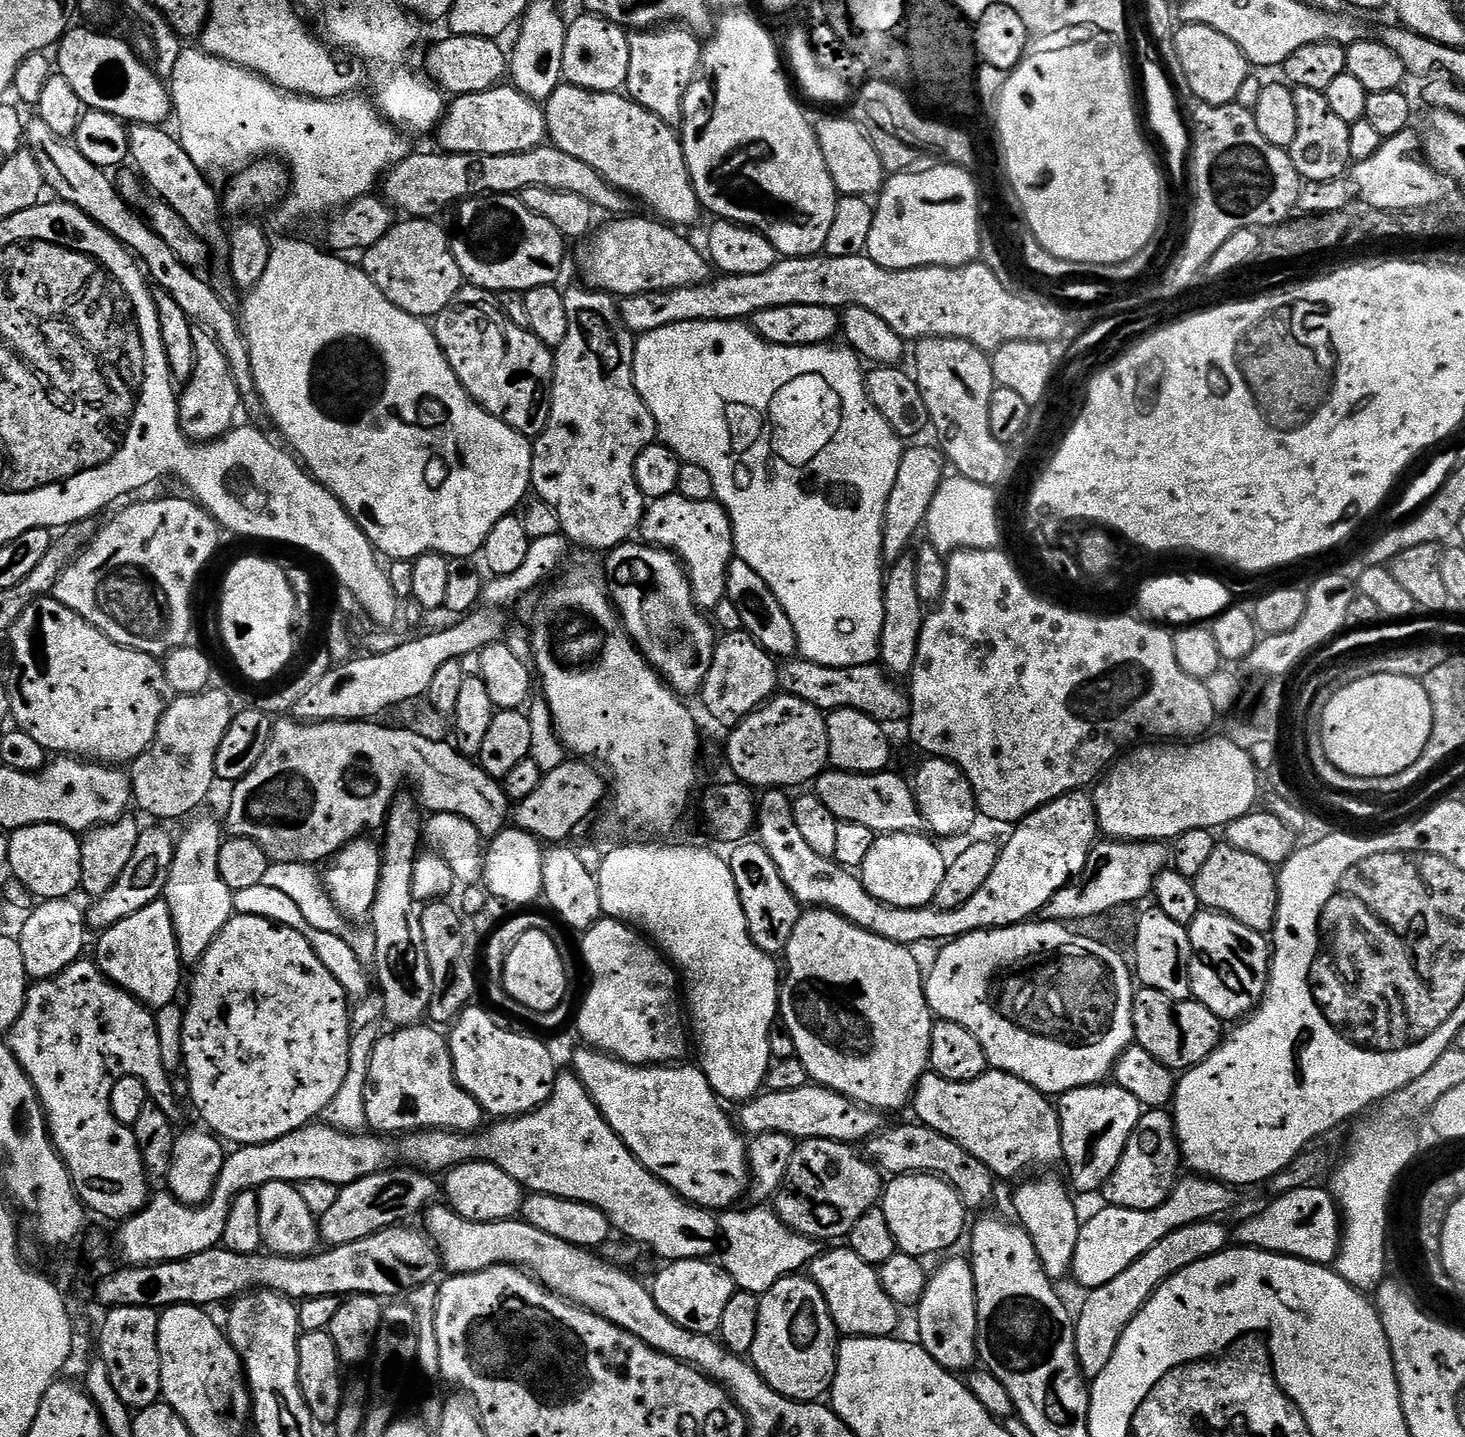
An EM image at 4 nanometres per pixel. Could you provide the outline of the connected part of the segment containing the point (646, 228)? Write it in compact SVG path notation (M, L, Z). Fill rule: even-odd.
M632 216L629 220L620 219L624 218L613 219L616 220L613 224L606 225L587 241L584 276L593 289L623 298L647 292L689 288L713 279L714 268L709 257L701 249L700 253L680 233L683 231L655 218L643 220L640 216Z

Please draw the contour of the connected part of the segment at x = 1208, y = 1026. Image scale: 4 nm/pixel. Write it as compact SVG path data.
M1143 986L1135 989L1132 998L1132 1026L1135 1043L1150 1050L1158 1062L1173 1070L1187 1070L1202 1063L1219 1046L1226 1032L1222 1021L1196 1000L1172 1000L1158 990Z

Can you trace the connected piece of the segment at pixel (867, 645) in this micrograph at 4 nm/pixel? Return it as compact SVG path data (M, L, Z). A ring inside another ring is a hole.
M738 320L678 322L662 330L643 333L636 340L632 373L642 402L646 402L650 414L654 414L656 419L659 443L674 450L674 454L683 463L702 466L702 470L710 474L710 479L714 481L714 497L728 511L732 523L736 556L746 562L746 566L751 566L758 578L762 578L762 582L770 586L774 598L782 602L782 610L786 610L794 626L799 655L822 666L849 668L876 664L880 658L886 575L886 561L882 550L885 510L894 482L897 481L904 442L870 402L868 392L864 389L866 372L865 369L860 369L860 357L847 346L832 347L820 346L813 350L778 346L762 339L755 328Z

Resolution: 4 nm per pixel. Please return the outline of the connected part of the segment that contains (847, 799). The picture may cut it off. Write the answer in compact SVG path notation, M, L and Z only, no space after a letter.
M826 770L814 781L814 794L834 814L837 820L859 822L870 826L877 834L889 832L920 832L925 822L920 817L916 804L916 794L911 783L908 784L893 770L883 772L842 772Z

